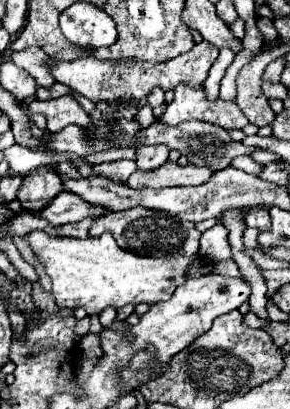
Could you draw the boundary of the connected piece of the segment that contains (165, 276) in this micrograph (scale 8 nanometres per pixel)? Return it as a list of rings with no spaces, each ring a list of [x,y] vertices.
[[[33,231],[27,235],[27,241],[53,281],[53,297],[57,305],[61,309],[83,307],[87,315],[101,313],[105,307],[119,309],[127,303],[155,305],[159,301],[171,299],[175,287],[187,281],[187,271],[197,259],[197,255],[179,255],[169,259],[139,257],[123,251],[109,233],[103,233],[101,237],[75,239],[53,237],[45,231]]]

